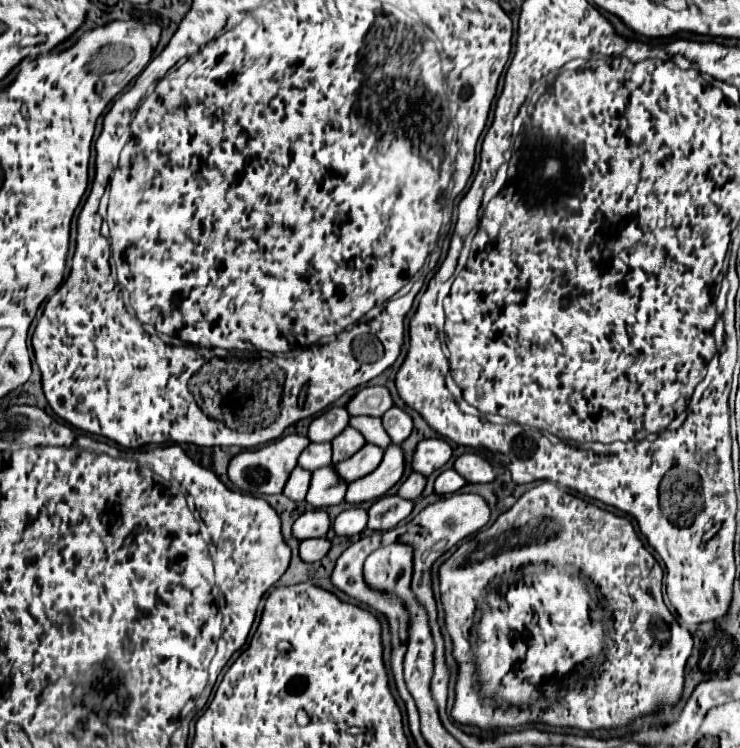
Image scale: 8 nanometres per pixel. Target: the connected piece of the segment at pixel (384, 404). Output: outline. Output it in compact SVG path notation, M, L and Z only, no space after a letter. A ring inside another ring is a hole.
M366 386L348 402L346 408L352 416L384 416L384 412L392 406L394 402L386 386Z

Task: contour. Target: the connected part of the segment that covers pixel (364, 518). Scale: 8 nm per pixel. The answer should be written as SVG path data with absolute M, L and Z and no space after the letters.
M352 508L342 512L334 520L334 530L338 536L354 536L366 528L366 522L368 522L368 512L364 508Z

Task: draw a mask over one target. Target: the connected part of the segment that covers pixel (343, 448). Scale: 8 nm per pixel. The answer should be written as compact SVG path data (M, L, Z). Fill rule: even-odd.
M348 426L340 436L336 436L336 438L332 440L332 450L334 450L332 462L338 464L340 460L350 458L350 456L356 454L364 444L366 444L364 436L362 436L360 432L356 432L356 428Z

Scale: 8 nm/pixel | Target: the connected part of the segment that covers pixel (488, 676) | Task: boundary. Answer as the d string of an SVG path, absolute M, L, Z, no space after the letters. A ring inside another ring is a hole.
M542 482L534 486L532 490L524 492L522 498L504 514L498 516L498 520L488 528L478 532L474 538L464 542L442 566L440 566L440 592L442 592L442 602L446 608L446 628L450 630L450 636L454 640L454 658L460 666L460 676L456 682L456 702L452 708L452 718L460 724L472 724L478 728L506 728L506 726L516 726L518 720L510 718L510 708L534 708L534 722L546 722L550 726L562 726L562 728L578 728L584 732L594 732L600 728L618 728L626 726L628 722L634 722L636 718L644 714L654 714L662 706L672 706L680 700L682 688L684 688L684 666L686 660L692 652L692 636L686 628L678 624L674 614L666 608L662 600L662 568L654 560L654 556L644 548L640 538L634 532L634 526L630 524L628 518L614 516L608 510L598 508L596 504L590 504L582 500L580 496L572 494L566 488L560 488L554 482ZM590 582L600 590L604 598L604 606L608 616L612 618L612 626L606 632L606 626L592 624L590 620ZM496 698L504 698L506 702L498 702Z

